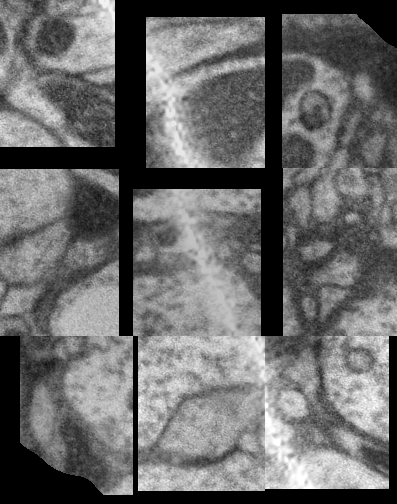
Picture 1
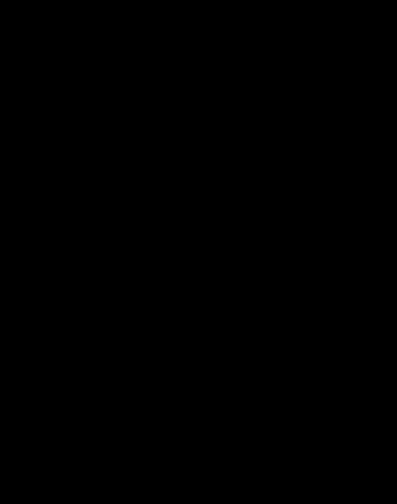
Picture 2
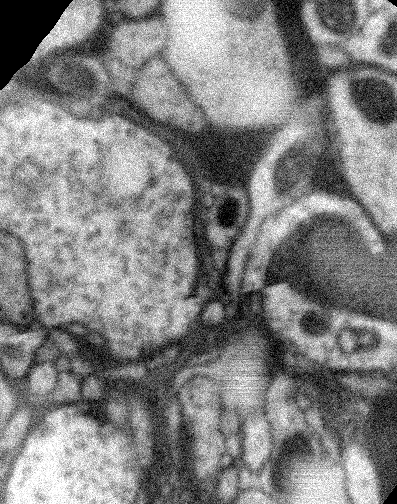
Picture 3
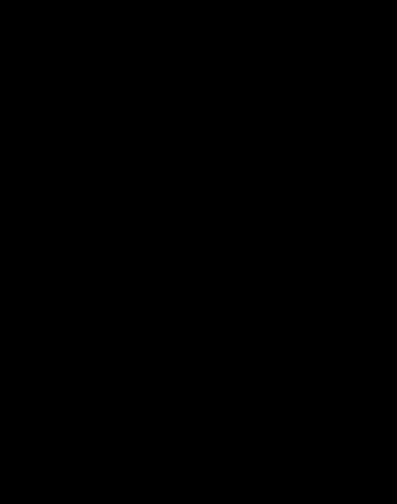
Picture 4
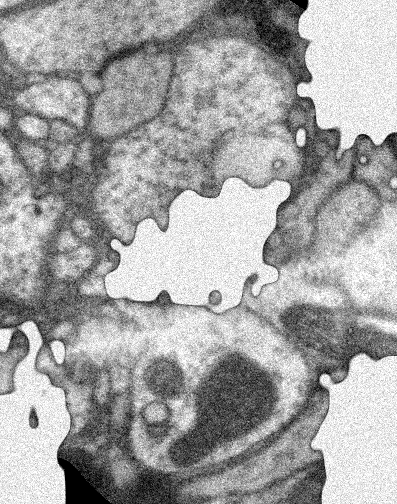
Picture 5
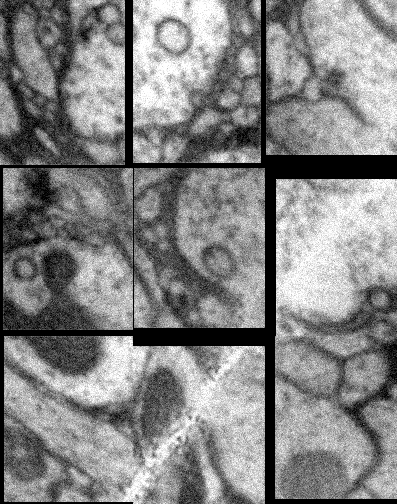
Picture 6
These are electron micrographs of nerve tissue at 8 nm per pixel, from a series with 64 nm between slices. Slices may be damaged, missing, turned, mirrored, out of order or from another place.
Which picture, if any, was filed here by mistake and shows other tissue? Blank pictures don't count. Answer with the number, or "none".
none

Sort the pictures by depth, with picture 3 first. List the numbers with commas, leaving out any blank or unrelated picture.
3, 1, 5, 6

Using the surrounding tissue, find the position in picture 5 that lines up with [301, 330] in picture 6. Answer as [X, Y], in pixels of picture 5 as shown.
[295, 203]

